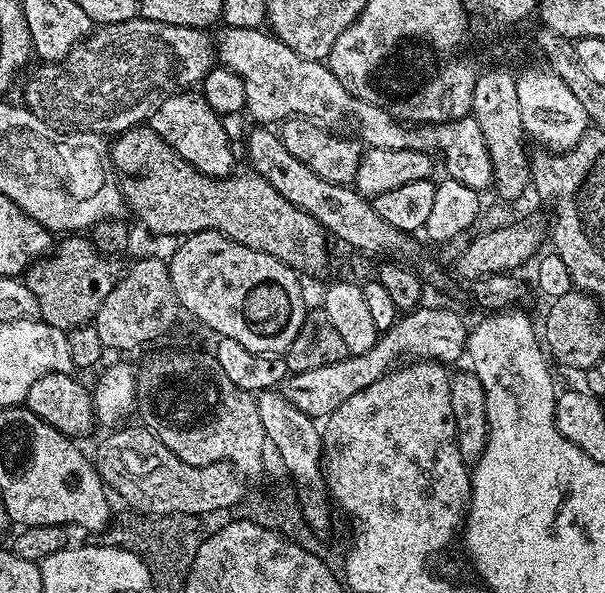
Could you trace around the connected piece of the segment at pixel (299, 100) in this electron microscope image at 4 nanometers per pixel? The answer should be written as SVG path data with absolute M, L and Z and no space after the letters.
M224 26L218 35L215 35L215 43L217 46L217 59L222 66L227 67L233 73L237 73L237 77L241 77L241 81L245 85L245 101L247 102L247 106L245 108L246 114L251 114L253 118L255 118L254 122L259 125L275 125L284 119L289 119L292 117L302 117L305 119L314 119L323 125L332 125L331 123L335 123L338 119L343 119L347 115L347 111L351 111L355 107L355 123L359 126L359 135L358 138L362 140L367 147L380 147L381 149L413 149L414 151L425 151L428 153L436 153L435 151L440 151L443 154L443 167L447 170L446 174L450 176L452 179L456 179L457 181L461 181L461 185L469 185L474 191L478 191L480 193L486 192L485 189L487 187L490 188L492 186L492 173L491 173L491 163L490 163L490 155L486 151L485 138L481 135L481 128L477 125L477 121L468 117L459 120L451 120L448 123L439 123L439 124L429 124L427 126L420 125L411 125L408 126L407 123L400 121L394 114L391 115L386 111L383 107L374 107L376 104L371 101L359 101L352 99L351 94L347 92L345 89L345 85L341 85L341 81L337 81L337 77L333 77L333 73L328 69L326 62L317 60L317 59L306 59L305 57L301 57L297 53L293 53L293 49L289 49L289 45L285 45L278 38L272 35L270 32L263 30L262 28L253 29L253 28L233 28L229 26Z

